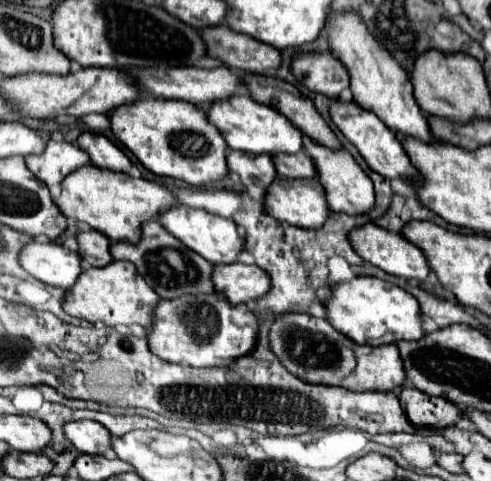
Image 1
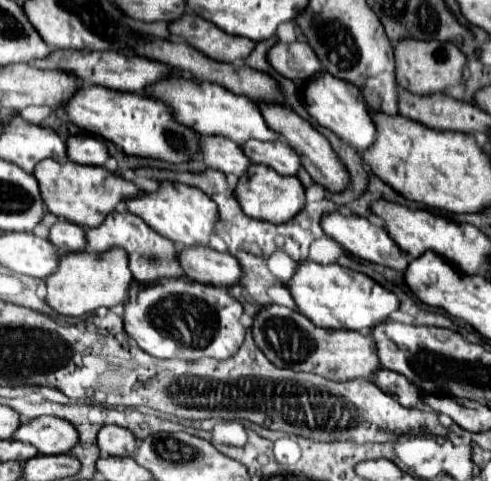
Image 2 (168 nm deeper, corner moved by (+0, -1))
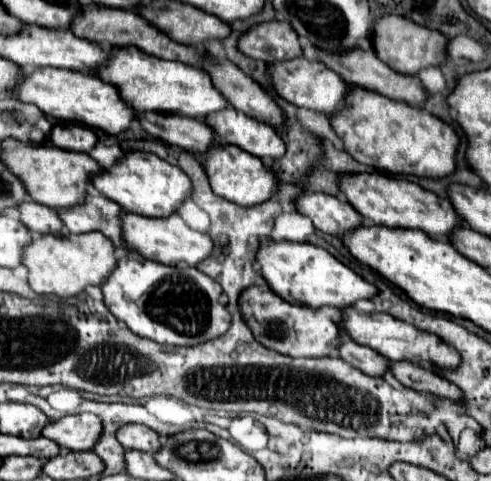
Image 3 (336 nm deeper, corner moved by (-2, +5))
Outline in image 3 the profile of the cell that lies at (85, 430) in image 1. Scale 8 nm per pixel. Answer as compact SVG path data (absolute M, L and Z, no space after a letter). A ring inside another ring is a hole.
M142 424L120 426L116 430L116 438L126 450L142 450L142 452L154 454L160 448L158 434L154 430L150 430L148 426L142 426Z

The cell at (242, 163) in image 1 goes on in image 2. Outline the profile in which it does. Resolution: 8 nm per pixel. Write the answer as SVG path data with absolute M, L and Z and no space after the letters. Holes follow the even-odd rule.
M204 136L202 162L208 168L234 176L242 176L250 166L250 160L244 156L240 146L236 146L236 142L228 142L228 138L212 138L212 136Z

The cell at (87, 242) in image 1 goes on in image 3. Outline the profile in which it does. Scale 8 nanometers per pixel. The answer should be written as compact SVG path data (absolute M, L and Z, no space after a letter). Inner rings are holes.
M26 200L26 204L22 204L22 208L18 208L22 214L22 222L38 234L60 234L64 232L64 222L60 218L60 214L52 208L40 206L36 202Z

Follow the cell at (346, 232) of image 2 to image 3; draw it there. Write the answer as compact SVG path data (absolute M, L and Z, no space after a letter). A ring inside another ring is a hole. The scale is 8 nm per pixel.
M320 192L302 196L302 200L298 200L298 212L308 216L320 232L332 236L344 236L364 224L362 216L354 210L352 204Z

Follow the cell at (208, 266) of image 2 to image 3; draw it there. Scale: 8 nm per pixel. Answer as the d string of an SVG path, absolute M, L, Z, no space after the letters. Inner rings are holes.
M126 214L126 240L134 244L134 250L138 254L168 266L176 266L182 262L186 266L198 266L200 262L208 260L214 252L214 242L210 234L192 230L180 216L170 216L170 220L146 220L146 216Z

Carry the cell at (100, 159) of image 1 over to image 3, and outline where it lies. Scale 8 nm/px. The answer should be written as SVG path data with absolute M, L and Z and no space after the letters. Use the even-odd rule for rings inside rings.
M64 122L64 124L56 124L52 128L50 134L50 142L62 150L70 150L70 152L90 152L98 138L94 134L94 130L80 126L80 124L72 124L72 122Z

